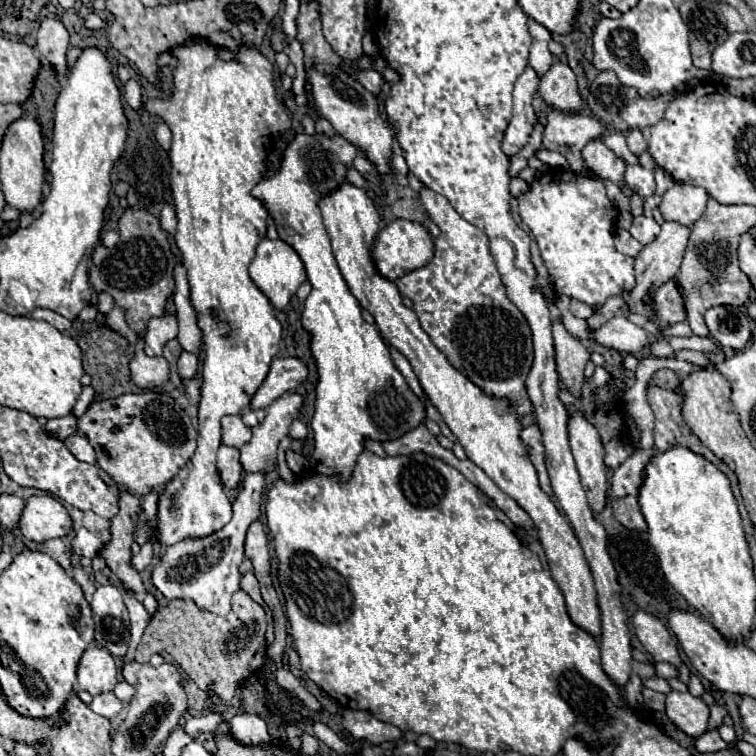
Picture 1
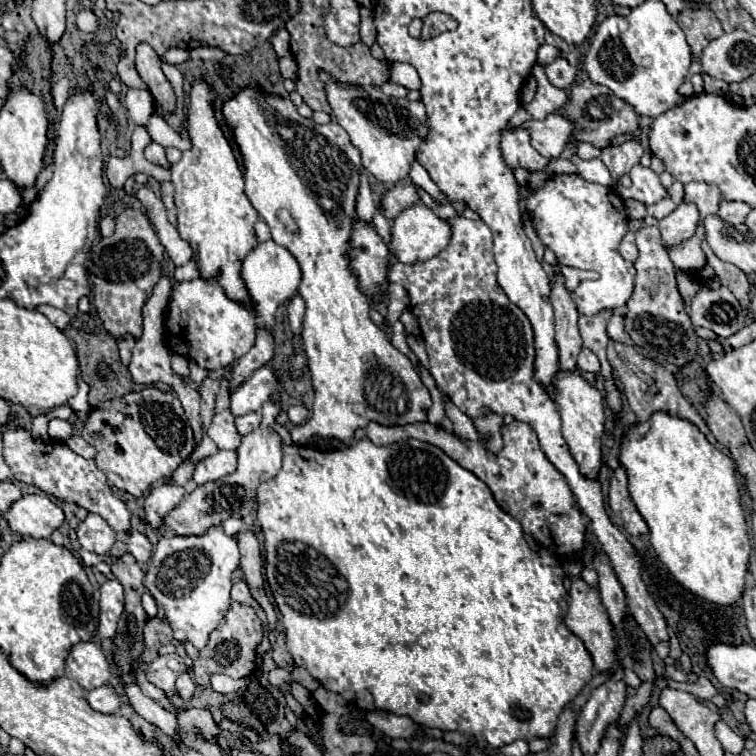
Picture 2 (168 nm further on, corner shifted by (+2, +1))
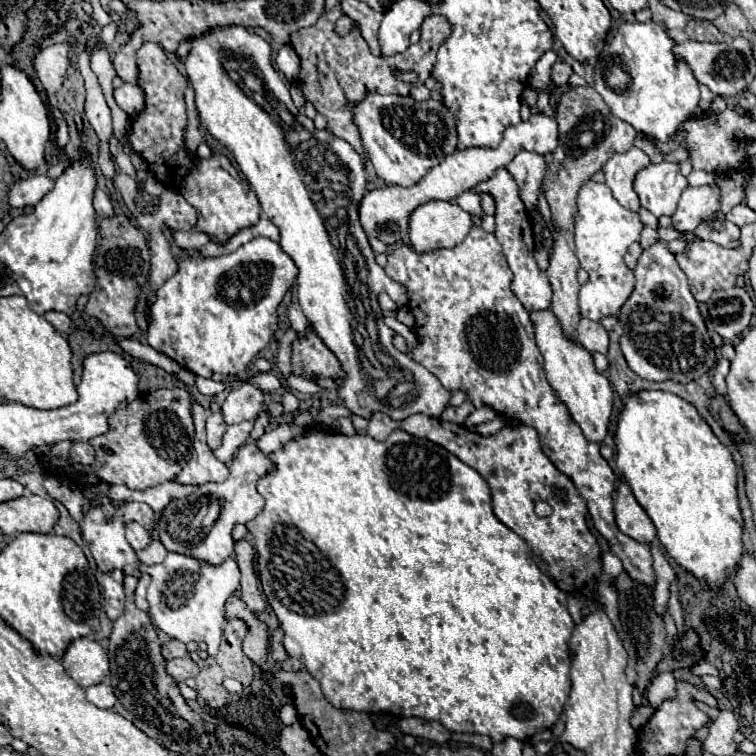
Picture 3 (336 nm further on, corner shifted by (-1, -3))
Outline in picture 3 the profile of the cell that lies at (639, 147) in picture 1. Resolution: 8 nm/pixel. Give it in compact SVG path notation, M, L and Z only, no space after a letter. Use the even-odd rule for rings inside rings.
M630 147L626 153L610 157L608 163L604 165L606 185L610 187L610 191L616 197L616 201L620 205L624 205L626 209L632 209L632 211L640 209L638 195L632 189L632 179L648 163L650 163L650 159L642 149Z

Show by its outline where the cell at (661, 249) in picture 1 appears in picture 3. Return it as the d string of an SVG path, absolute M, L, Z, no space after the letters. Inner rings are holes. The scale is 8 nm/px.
M714 185L688 187L680 197L676 213L672 215L672 227L678 233L690 233L704 219L712 217L718 211L718 207L718 189Z

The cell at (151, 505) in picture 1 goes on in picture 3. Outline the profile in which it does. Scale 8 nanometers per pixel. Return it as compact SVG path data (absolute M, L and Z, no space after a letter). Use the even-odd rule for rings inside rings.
M242 421L242 423L230 425L228 431L224 433L222 447L214 451L216 459L220 459L222 463L230 465L230 461L232 461L235 452L238 451L238 447L246 443L246 439L250 437L252 429L254 429L254 421Z

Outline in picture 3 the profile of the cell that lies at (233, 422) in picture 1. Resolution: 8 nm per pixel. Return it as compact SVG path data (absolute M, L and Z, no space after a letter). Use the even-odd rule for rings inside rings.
M214 411L208 415L206 433L208 433L208 447L210 449L218 449L222 445L222 435L226 433L226 429L228 429L228 425L226 425L220 411Z

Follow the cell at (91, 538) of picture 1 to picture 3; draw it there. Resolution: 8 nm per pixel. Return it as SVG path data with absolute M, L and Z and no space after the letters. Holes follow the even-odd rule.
M104 503L104 505L92 507L84 515L84 521L80 525L82 539L88 543L88 547L92 551L92 557L96 559L96 565L98 565L100 571L108 573L112 569L122 569L126 575L140 577L140 571L138 571L138 563L140 561L138 561L134 549L130 547L130 543L124 537L124 523L126 521L132 521L132 519L138 519L138 523L142 527L152 529L156 517L154 517L154 511L146 503L124 503L120 509L116 509L112 503Z

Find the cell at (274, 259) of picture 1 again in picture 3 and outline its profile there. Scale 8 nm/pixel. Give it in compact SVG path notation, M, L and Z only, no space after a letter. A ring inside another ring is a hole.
M256 237L234 253L212 259L204 259L200 255L184 257L178 263L178 273L160 287L158 299L150 307L148 343L156 351L168 355L200 377L210 377L214 373L224 377L240 375L250 365L250 361L268 345L274 331L278 329L276 309L296 281L298 269L294 261L282 251L278 243L266 237Z

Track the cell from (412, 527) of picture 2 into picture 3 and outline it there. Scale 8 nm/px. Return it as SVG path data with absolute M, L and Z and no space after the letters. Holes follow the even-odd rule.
M312 429L304 437L292 439L282 449L270 453L270 459L276 471L258 481L258 493L266 499L266 505L246 525L258 551L260 583L284 631L288 655L306 665L306 671L316 677L322 685L322 693L334 707L438 721L448 731L488 735L494 743L508 737L526 743L532 735L550 729L558 721L572 687L572 653L568 639L574 621L566 609L568 593L562 591L550 575L540 571L526 541L494 515L490 487L472 467L444 447L408 435L406 431L394 431L386 441L378 443L368 435L346 437Z

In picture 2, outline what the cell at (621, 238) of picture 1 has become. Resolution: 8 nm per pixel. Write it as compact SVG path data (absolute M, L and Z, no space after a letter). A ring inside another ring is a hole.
M627 233L621 241L621 247L619 247L619 253L623 255L623 259L627 261L635 261L637 259L637 245L635 245L635 235L633 233Z

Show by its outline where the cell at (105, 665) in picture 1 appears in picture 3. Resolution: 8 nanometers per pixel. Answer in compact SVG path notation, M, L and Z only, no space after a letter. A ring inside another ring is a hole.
M80 637L70 643L62 657L66 673L84 689L98 685L108 675L108 655L100 643Z

